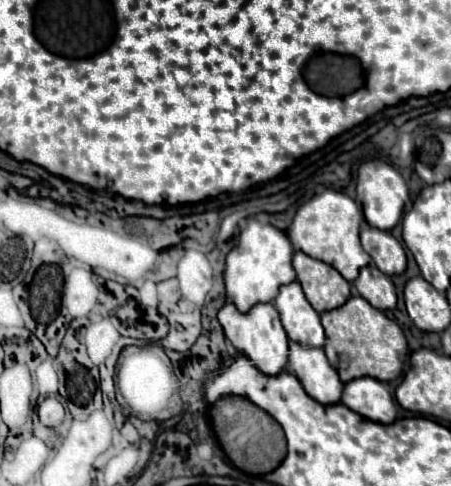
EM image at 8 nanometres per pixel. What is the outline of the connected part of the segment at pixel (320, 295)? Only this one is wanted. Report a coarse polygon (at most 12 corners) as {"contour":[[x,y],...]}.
{"contour":[[294,252],[292,266],[318,314],[348,300],[350,284],[332,266]]}

